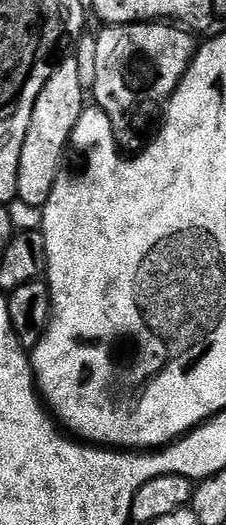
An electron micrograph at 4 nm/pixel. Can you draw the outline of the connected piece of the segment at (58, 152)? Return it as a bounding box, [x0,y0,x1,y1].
[16,59,86,209]

